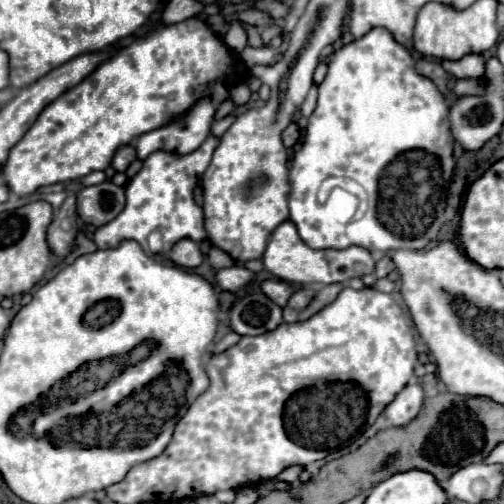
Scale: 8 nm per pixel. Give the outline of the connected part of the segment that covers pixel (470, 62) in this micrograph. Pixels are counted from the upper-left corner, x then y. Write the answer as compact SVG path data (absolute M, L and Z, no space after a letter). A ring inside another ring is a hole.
M478 53L466 55L464 59L458 59L458 61L442 61L440 65L456 79L466 79L466 77L478 79L484 75L484 57Z

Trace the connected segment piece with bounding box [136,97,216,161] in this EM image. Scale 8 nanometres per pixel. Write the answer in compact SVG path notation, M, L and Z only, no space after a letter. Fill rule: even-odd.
M210 97L200 99L190 111L182 117L176 117L172 123L148 131L136 139L136 153L138 159L146 159L154 151L176 151L178 155L186 155L196 151L202 141L210 135L210 125L214 117L214 105Z

